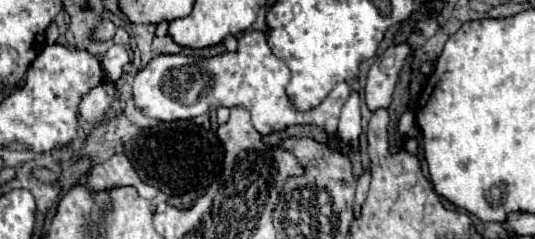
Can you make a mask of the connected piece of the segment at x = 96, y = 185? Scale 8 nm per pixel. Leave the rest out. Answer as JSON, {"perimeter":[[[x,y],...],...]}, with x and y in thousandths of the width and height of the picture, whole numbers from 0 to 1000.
{"perimeter":[[[219,640],[211,657],[204,657],[200,674],[178,690],[163,741],[163,799],[166,808],[185,808],[185,799],[204,799],[215,782],[252,782],[256,808],[264,824],[290,824],[293,791],[286,791],[282,774],[271,774],[252,707],[241,690],[241,665],[234,657],[234,640]]]}

